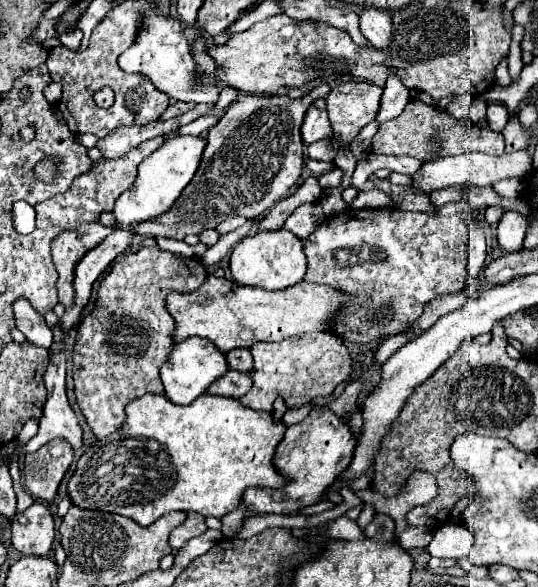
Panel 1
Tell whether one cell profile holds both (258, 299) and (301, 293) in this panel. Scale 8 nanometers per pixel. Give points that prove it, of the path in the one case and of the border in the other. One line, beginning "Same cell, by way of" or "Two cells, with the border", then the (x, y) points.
Same cell, by way of (281, 302)

